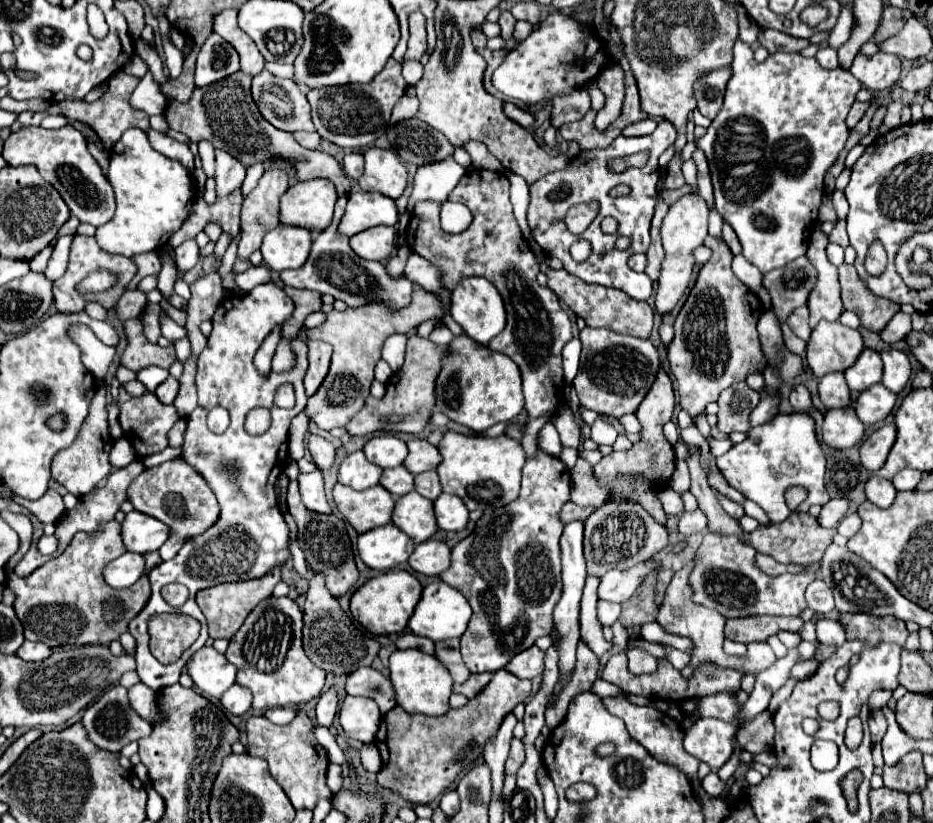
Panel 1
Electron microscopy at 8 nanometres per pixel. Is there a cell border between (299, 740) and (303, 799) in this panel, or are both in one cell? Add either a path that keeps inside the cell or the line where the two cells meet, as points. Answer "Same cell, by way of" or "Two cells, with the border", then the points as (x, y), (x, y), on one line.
Same cell, by way of (301, 771)

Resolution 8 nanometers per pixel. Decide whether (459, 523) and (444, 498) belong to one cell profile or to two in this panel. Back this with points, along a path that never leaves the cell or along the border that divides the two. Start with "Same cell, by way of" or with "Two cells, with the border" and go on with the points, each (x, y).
Same cell, by way of (448, 514)

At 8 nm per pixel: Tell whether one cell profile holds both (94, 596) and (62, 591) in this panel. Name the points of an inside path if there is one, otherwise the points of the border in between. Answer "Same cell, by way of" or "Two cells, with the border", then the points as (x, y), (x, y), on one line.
Same cell, by way of (86, 594)

